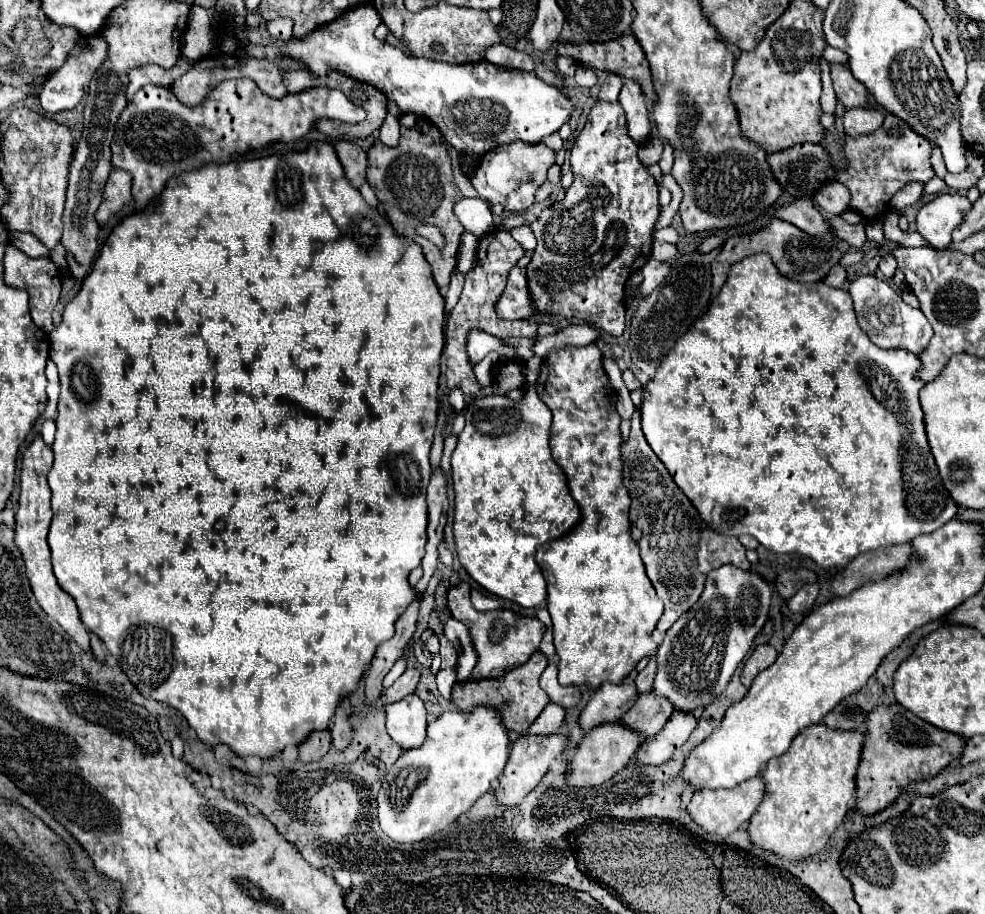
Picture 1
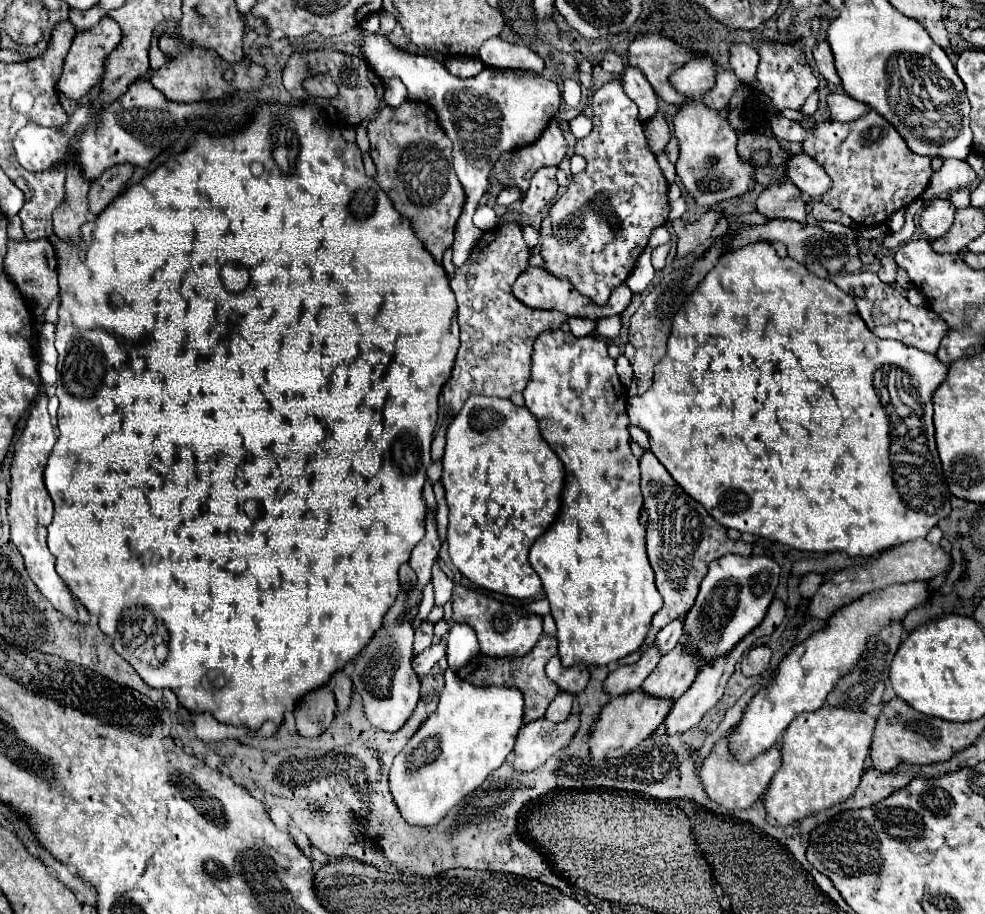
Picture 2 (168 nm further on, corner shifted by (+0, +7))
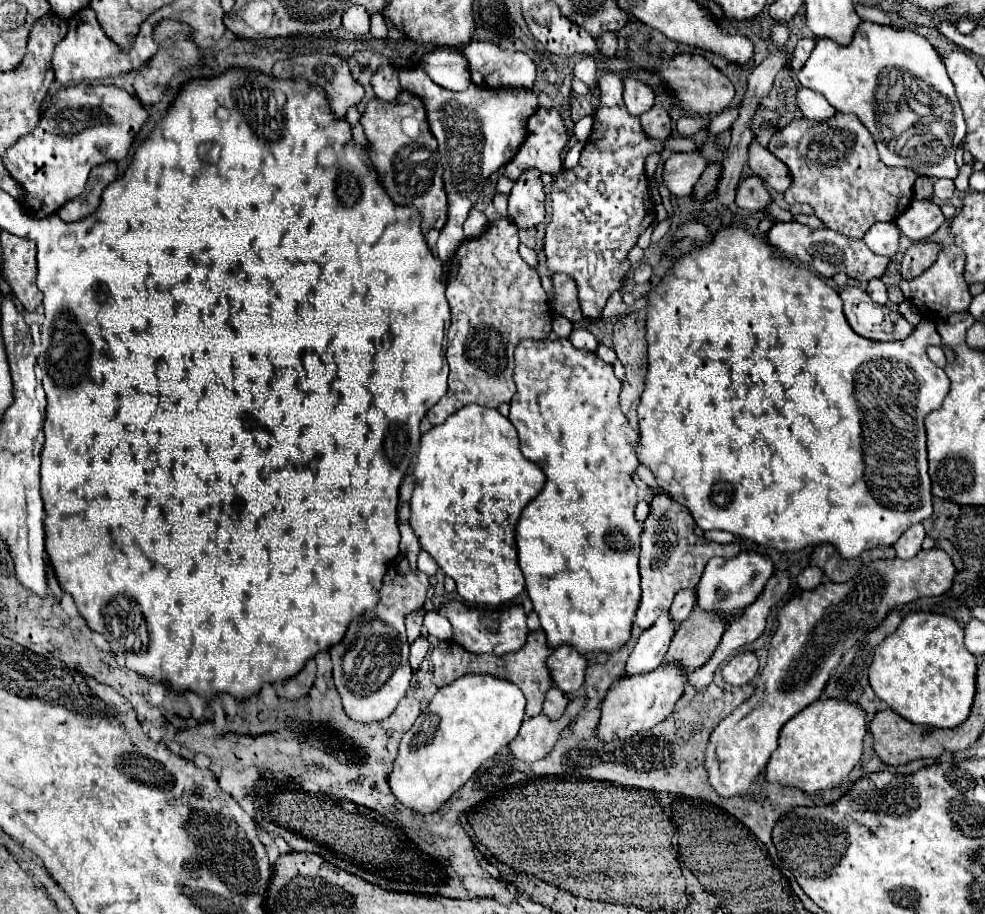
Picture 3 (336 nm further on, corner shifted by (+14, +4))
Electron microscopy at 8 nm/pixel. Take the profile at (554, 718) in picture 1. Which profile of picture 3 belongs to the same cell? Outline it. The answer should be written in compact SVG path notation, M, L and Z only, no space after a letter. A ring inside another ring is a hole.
M550 687L546 693L546 701L544 701L544 709L542 713L550 719L560 719L560 715L564 713L568 705L568 697L566 693L562 693L558 687Z

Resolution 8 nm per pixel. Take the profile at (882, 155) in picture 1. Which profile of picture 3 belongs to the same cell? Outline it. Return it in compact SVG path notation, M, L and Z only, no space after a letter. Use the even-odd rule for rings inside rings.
M838 113L828 121L812 121L812 119L796 119L788 123L786 127L778 129L776 135L772 135L768 149L788 165L792 171L792 187L790 191L784 193L784 199L794 205L794 203L808 203L814 207L816 217L824 221L830 229L844 233L854 239L862 239L864 233L874 225L876 221L894 221L900 213L906 211L906 207L914 199L914 181L916 181L916 171L906 169L906 167L886 167L880 161L878 149L874 145L872 135L868 129L860 123L856 115L846 115Z

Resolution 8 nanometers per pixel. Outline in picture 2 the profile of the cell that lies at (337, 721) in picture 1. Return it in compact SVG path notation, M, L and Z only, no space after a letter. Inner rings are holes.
M344 670L334 674L334 696L336 696L336 704L338 710L346 710L350 706L350 696L352 696L352 682L348 678L348 674L344 674Z

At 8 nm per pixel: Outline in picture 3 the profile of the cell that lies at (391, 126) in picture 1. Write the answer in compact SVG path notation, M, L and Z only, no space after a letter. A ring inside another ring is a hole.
M380 65L378 71L372 75L372 89L382 101L396 99L396 95L402 91L396 69L392 65Z

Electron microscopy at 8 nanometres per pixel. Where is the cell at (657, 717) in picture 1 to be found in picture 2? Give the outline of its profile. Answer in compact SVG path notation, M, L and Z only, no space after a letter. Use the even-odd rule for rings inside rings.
M682 638L674 650L664 654L660 664L646 678L642 684L642 690L646 694L678 698L690 688L700 668L694 668L694 656L682 652L682 644L686 644L686 638Z

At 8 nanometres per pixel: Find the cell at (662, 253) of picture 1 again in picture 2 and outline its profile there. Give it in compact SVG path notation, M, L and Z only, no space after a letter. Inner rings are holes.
M668 244L658 246L658 248L652 250L652 266L654 266L654 270L662 270L662 268L664 268L664 264L666 264L666 256L668 256L668 250L670 250Z

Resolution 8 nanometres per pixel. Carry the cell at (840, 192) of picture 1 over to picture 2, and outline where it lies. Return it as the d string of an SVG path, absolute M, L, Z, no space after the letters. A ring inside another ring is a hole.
M804 152L792 154L790 160L786 160L786 178L794 182L800 192L814 198L820 198L830 188L830 176L818 166L814 158Z

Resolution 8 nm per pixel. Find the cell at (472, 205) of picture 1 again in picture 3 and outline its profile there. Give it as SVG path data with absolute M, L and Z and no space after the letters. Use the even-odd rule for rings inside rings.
M472 209L470 215L468 215L468 219L466 219L466 223L464 223L464 235L468 239L478 237L478 235L484 233L486 227L488 227L488 219L484 217L484 213L478 211L478 209Z

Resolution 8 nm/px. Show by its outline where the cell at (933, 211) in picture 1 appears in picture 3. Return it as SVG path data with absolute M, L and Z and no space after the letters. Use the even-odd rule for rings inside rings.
M912 201L904 213L896 217L898 229L912 241L928 239L944 223L944 215L932 201Z

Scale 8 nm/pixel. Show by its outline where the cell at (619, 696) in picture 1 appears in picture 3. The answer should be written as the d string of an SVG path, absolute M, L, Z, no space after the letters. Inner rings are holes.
M664 613L650 629L642 631L642 635L638 637L626 661L624 675L630 677L630 675L642 675L654 671L662 663L672 635L674 635L674 623L670 621L670 615Z

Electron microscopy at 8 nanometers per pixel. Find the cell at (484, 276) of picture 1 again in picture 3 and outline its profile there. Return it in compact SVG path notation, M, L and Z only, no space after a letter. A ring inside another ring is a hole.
M500 217L492 221L484 235L476 239L466 239L454 257L448 261L448 287L446 299L452 309L452 325L448 329L448 393L428 411L428 419L432 425L440 425L446 421L448 415L458 411L464 405L478 403L484 407L498 407L500 403L510 403L512 395L516 393L512 381L514 369L514 349L522 339L546 339L552 331L552 313L546 305L546 291L540 285L538 271L532 269L528 263L522 261L518 255L518 227Z

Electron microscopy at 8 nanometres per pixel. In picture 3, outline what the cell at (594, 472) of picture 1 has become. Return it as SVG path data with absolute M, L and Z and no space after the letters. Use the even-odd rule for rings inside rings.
M526 339L520 341L516 351L514 351L514 383L516 383L516 393L510 401L510 415L508 419L512 421L512 425L518 431L520 437L520 447L522 453L538 463L542 467L542 471L546 473L546 485L540 491L540 495L536 499L532 499L526 509L522 511L522 517L516 525L516 545L518 545L518 563L520 569L524 573L526 579L526 591L534 603L534 611L540 617L542 629L546 633L548 639L548 647L556 649L560 645L572 645L580 655L592 653L592 651L604 651L604 653L612 653L618 651L628 639L630 639L630 629L632 629L632 621L634 615L638 611L640 605L640 575L638 575L638 553L640 553L640 531L642 527L636 523L634 519L634 509L636 509L636 485L630 477L630 473L636 469L638 465L638 457L634 451L634 443L638 441L636 431L630 427L626 415L622 413L620 405L618 405L618 393L620 393L620 381L614 377L612 365L604 363L602 359L596 357L596 353L588 351L588 349L576 349L570 339L556 339L556 341L548 341L548 339Z

